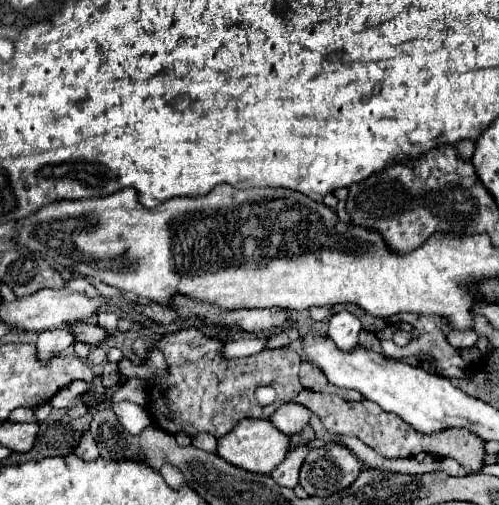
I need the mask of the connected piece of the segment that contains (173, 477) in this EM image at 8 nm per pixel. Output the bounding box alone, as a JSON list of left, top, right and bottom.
[159,461,185,487]

